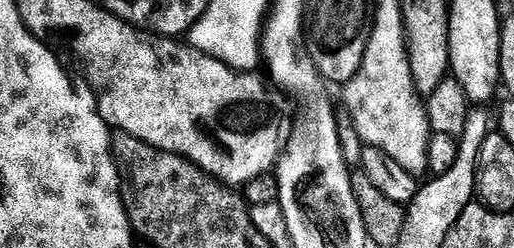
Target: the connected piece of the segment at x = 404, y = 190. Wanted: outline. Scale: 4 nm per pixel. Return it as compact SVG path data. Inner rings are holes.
M485 114L470 115L470 121L467 128L464 130L458 141L458 156L455 160L454 168L445 176L440 177L440 180L433 180L431 184L417 189L414 175L407 173L403 169L399 169L384 153L373 147L364 147L361 154L360 167L368 174L371 183L377 187L377 190L383 192L387 198L400 204L412 201L416 194L421 199L421 202L429 202L423 208L429 210L437 210L433 212L429 218L433 218L435 222L443 222L441 226L448 226L451 230L457 225L457 220L462 212L472 205L476 197L477 189L477 172L481 158L481 152L489 135L488 126L491 126L491 118ZM441 210L441 212L439 212Z

